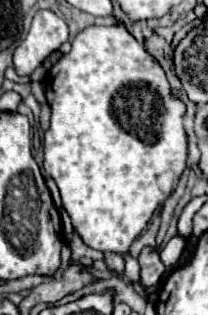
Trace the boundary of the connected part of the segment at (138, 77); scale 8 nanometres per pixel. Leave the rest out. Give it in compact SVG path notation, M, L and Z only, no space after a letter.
M115 25L115 27L91 27L85 29L77 35L77 41L71 43L71 51L67 55L63 55L57 65L53 65L47 75L47 83L45 83L45 95L47 95L47 103L51 107L51 127L45 131L43 137L43 147L45 147L45 163L43 169L53 177L53 181L59 187L61 193L61 201L63 201L63 209L69 213L71 223L73 223L73 231L83 239L85 245L99 249L103 253L119 253L125 259L125 273L127 279L131 283L139 283L139 263L135 257L129 255L131 243L141 235L141 231L147 227L147 223L153 217L153 211L173 193L173 189L179 183L179 177L185 169L185 159L187 159L187 135L183 129L183 115L185 115L185 105L179 99L171 97L171 87L165 79L163 69L159 67L159 63L145 51L145 45L139 43L123 25Z

